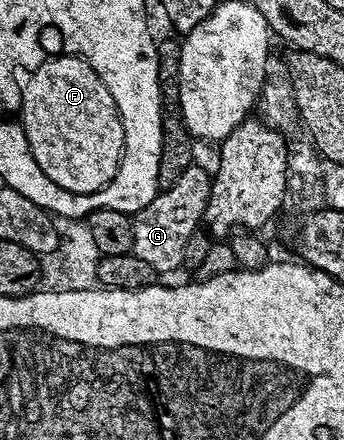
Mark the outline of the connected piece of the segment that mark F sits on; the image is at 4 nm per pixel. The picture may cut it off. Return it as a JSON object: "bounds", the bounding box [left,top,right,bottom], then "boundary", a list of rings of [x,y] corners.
{"bounds":[19,54,125,193],"boundary":[[[72,54],[48,57],[36,65],[29,80],[22,85],[19,119],[27,134],[32,157],[49,181],[69,193],[95,193],[113,180],[124,159],[125,135],[118,107],[110,90],[86,60]]]}

